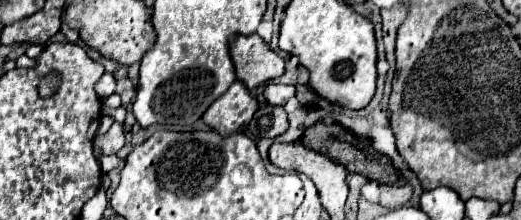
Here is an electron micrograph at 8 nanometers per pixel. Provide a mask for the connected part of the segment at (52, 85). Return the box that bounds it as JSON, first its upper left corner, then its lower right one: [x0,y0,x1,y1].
[38,73,60,98]

